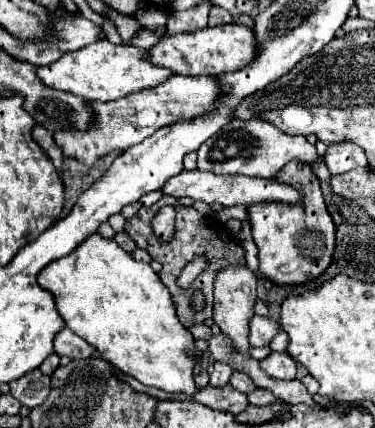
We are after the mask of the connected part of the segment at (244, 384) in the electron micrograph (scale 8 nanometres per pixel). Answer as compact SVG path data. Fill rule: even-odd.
M232 374L232 378L230 378L230 384L232 384L236 390L244 392L244 394L252 394L252 392L256 390L254 382L252 382L252 380L250 380L246 374Z

